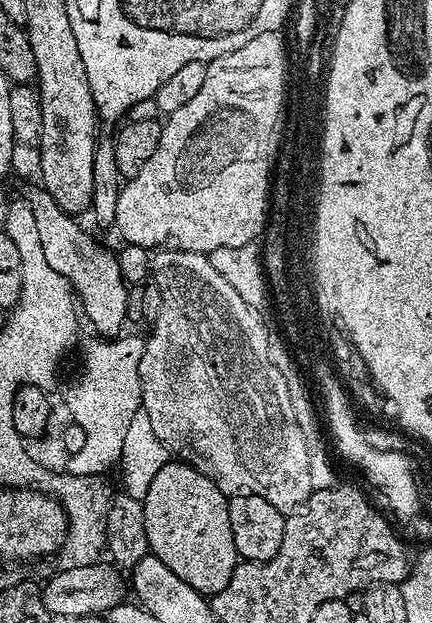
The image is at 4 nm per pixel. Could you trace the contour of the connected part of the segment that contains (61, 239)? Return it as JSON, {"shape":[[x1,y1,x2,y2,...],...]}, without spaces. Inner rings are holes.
{"shape":[[29,182,25,183,21,188,23,194,21,194,22,201,26,202,26,204,29,206,30,210,33,212,33,220,36,221,37,225,37,234,38,239,41,240,41,246,42,246,42,252,45,255,45,262,49,264,49,268,52,268,54,271,59,271,61,275,65,276,68,281,71,283,72,287,74,288,74,291,77,293,80,307,85,310,83,311,84,317,88,318,88,320,91,322,92,326,100,333,98,334,100,337,103,338,115,338,118,337,122,331,121,328,127,318,127,312,129,310,129,292,127,289,129,289,129,284,126,280,126,278,123,275,123,269,120,266,118,255,116,254,116,251,113,249,112,251,109,250,107,247,99,244,93,237,89,236,76,222,78,222,72,215,69,215,64,212,61,207,56,204,56,201,53,200,53,196,49,194,49,192,44,189,44,187,40,184,35,182,35,184,31,184]]}

